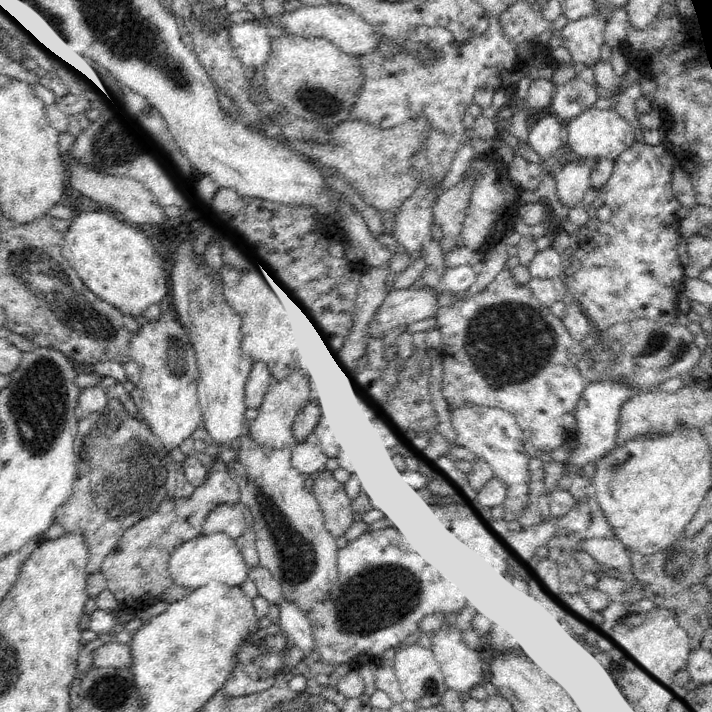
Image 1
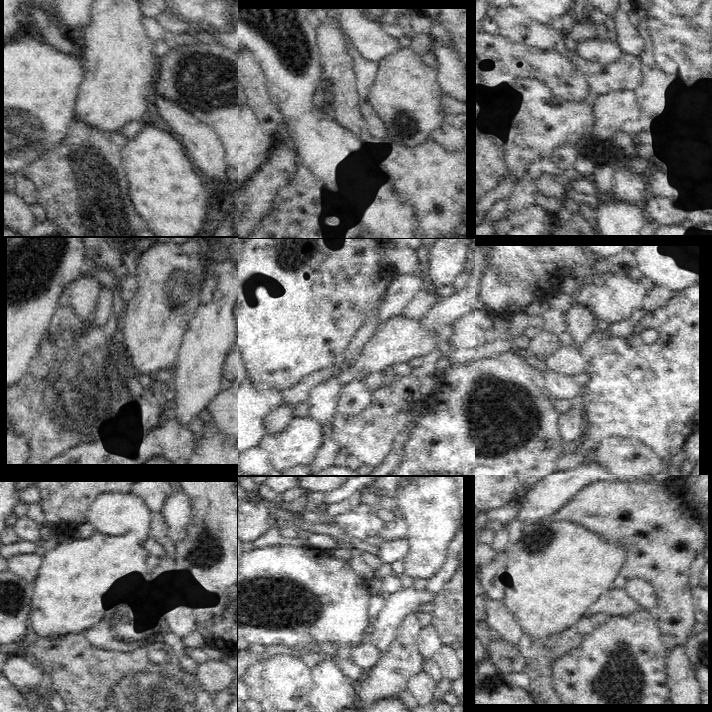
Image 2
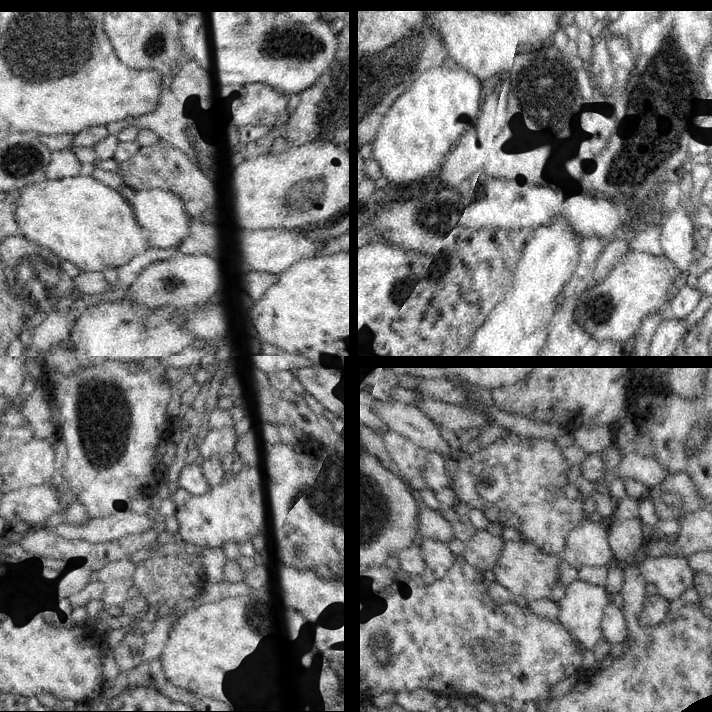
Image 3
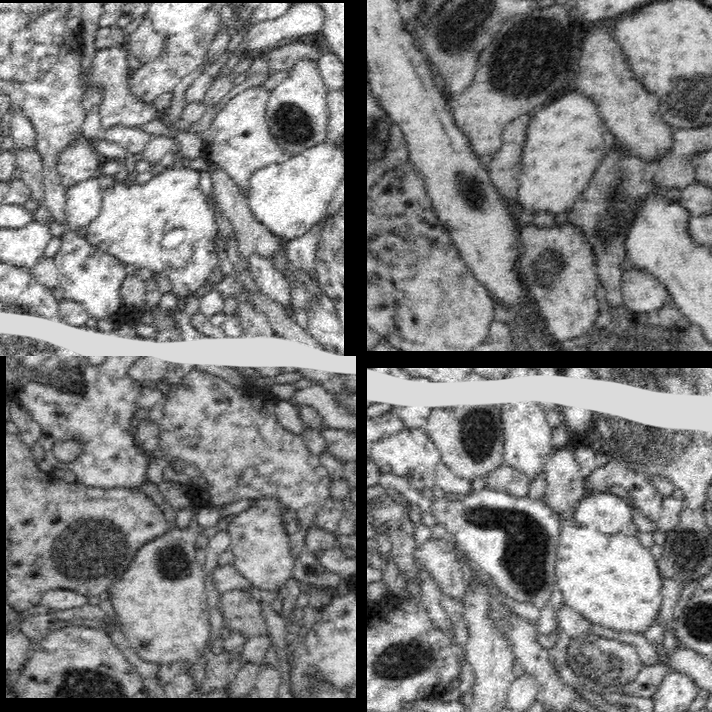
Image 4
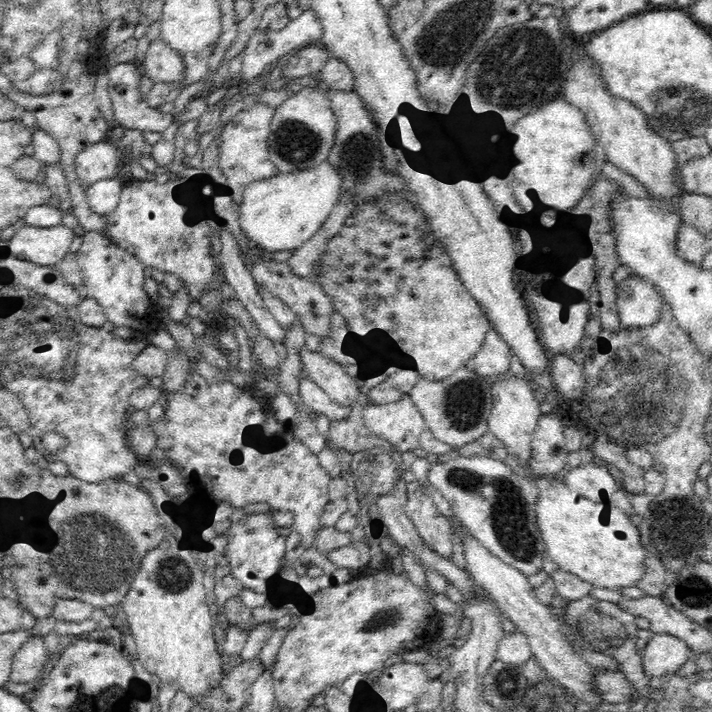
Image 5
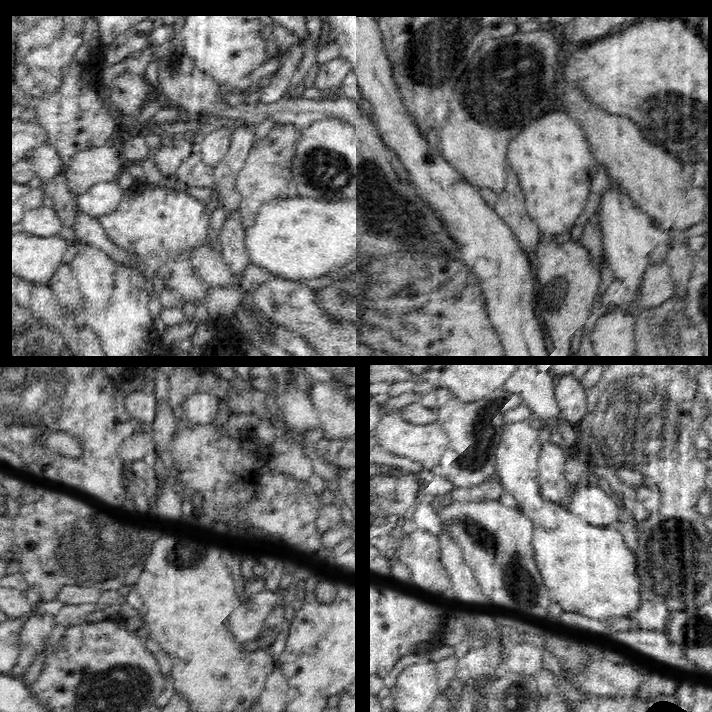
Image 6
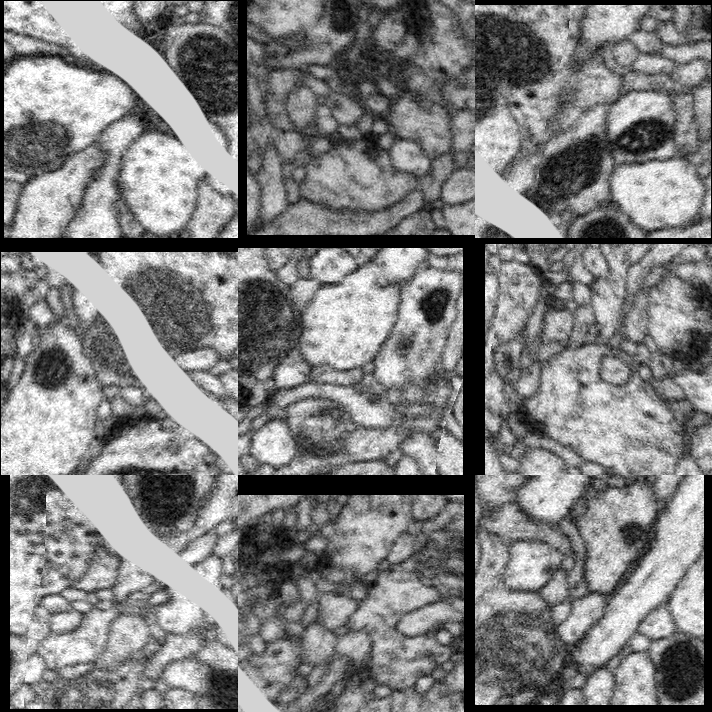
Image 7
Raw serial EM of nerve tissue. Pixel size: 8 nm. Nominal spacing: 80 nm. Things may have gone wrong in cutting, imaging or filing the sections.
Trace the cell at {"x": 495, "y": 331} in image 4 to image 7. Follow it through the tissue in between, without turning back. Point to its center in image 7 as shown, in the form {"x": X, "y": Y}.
{"x": 659, "y": 625}

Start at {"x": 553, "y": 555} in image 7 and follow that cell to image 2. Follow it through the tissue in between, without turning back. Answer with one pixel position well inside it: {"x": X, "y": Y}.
{"x": 83, "y": 294}

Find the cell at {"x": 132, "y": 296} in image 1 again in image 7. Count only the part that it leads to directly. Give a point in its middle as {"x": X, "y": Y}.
{"x": 158, "y": 175}

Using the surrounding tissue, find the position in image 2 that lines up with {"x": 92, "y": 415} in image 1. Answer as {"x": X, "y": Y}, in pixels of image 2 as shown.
{"x": 71, "y": 305}

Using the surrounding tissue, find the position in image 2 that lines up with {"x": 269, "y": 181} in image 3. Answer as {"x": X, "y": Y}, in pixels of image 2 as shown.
{"x": 151, "y": 312}

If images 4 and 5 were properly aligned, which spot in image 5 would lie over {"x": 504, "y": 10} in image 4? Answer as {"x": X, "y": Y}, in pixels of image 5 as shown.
{"x": 492, "y": 18}

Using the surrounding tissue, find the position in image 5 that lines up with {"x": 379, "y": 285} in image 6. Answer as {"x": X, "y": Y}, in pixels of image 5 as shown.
{"x": 354, "y": 251}

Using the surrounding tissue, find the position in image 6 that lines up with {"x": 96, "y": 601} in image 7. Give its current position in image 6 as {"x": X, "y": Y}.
{"x": 396, "y": 392}

